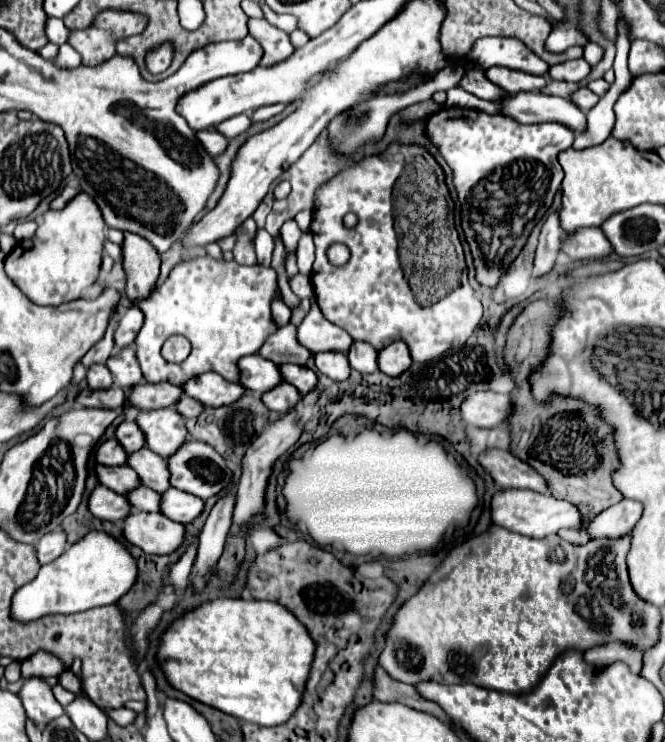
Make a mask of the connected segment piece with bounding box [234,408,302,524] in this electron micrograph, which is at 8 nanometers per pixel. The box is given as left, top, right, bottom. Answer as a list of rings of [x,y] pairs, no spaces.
[[[292,408],[290,412],[280,414],[278,420],[266,424],[266,428],[262,430],[262,436],[258,436],[258,440],[254,440],[254,444],[250,444],[250,448],[246,450],[246,456],[242,458],[242,478],[240,478],[238,492],[236,492],[236,508],[234,508],[234,522],[236,524],[248,522],[254,514],[260,514],[264,510],[264,490],[268,484],[268,476],[272,472],[272,464],[290,446],[296,444],[300,434],[302,434],[302,424],[298,422],[296,408]]]

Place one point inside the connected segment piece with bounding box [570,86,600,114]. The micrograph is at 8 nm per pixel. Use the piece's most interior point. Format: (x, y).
(585, 99)

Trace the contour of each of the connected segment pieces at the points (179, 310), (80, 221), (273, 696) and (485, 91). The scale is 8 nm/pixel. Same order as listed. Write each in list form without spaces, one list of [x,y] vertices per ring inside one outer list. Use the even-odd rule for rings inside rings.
[[[198,256],[176,264],[168,278],[146,298],[140,300],[140,310],[144,312],[146,320],[142,330],[136,336],[136,356],[142,368],[146,382],[170,382],[170,384],[184,384],[186,380],[202,374],[202,372],[216,372],[228,382],[238,380],[238,360],[242,356],[254,354],[260,350],[266,336],[270,336],[276,328],[270,318],[270,304],[280,294],[276,284],[276,272],[272,268],[254,264],[254,266],[240,266],[236,262],[214,260],[210,256]],[[172,334],[182,334],[190,340],[192,352],[182,364],[170,364],[160,356],[160,348],[164,340]]]
[[[78,192],[62,210],[48,210],[38,220],[38,230],[30,240],[22,240],[6,258],[8,278],[40,306],[72,302],[94,284],[104,250],[106,224],[98,204],[86,192]]]
[[[218,598],[172,620],[160,634],[156,660],[166,682],[188,698],[238,720],[278,726],[302,700],[314,648],[314,640],[288,608],[264,600]]]
[[[470,68],[468,76],[464,76],[460,82],[460,88],[464,88],[466,92],[470,92],[482,100],[500,100],[502,96],[506,96],[506,92],[502,88],[498,88],[496,84],[492,84],[482,72],[484,70],[480,70],[480,68]]]

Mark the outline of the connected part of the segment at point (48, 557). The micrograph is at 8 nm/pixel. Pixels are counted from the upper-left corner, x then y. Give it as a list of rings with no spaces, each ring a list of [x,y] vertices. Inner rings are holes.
[[[62,530],[50,532],[50,534],[42,536],[42,540],[38,542],[38,546],[36,546],[36,558],[38,558],[40,566],[50,564],[50,562],[56,560],[66,548],[68,548],[66,534],[64,534]]]

